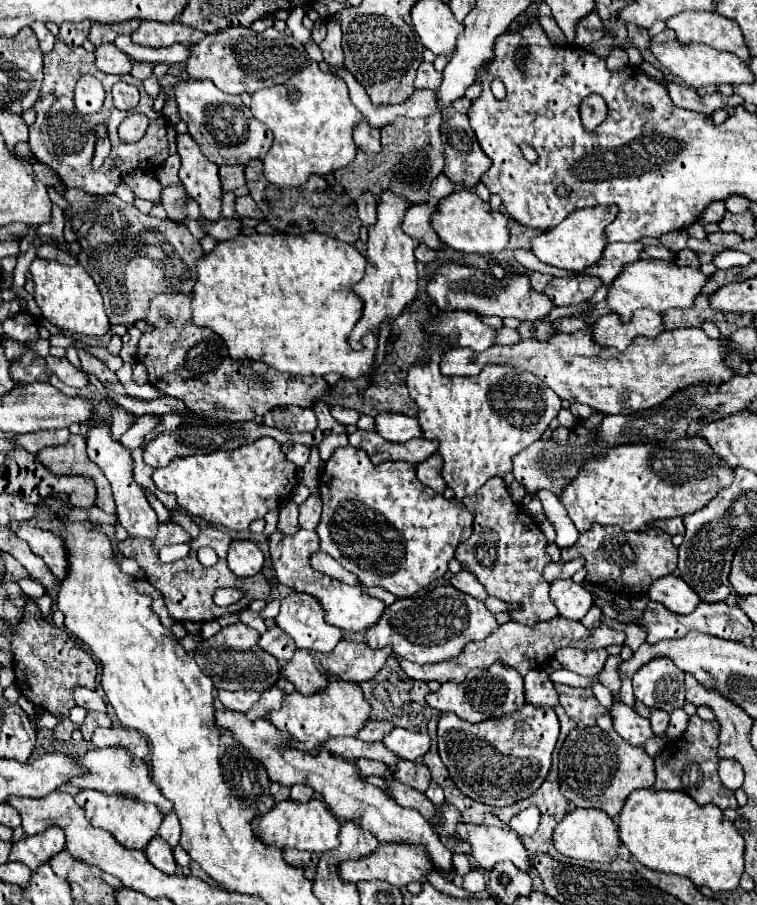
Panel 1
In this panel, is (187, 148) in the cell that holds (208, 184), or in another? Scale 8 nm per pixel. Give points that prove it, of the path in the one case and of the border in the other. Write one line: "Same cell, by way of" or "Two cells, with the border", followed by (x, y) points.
Same cell, by way of (194, 166)

